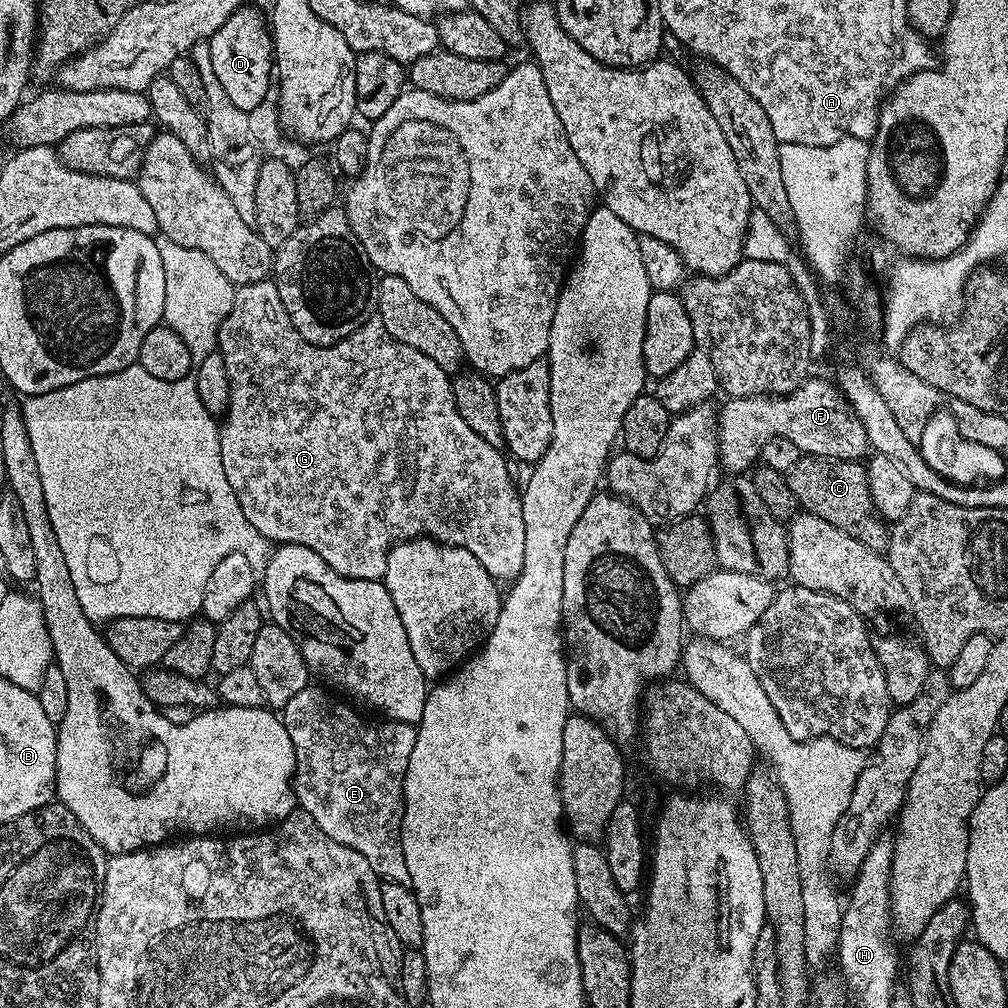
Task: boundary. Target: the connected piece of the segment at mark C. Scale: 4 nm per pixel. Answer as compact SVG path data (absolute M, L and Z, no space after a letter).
M804 454L786 473L786 479L803 511L813 512L818 518L826 518L830 526L838 526L842 534L858 538L858 542L870 550L883 553L887 549L890 528L874 506L874 498L870 496L868 469L863 463L837 462Z

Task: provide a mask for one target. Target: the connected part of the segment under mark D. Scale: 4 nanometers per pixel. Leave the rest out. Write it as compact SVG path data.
M245 6L240 11L230 14L222 27L207 41L210 46L210 63L214 65L214 74L218 77L218 83L226 89L230 102L238 106L238 110L249 114L255 113L255 108L268 96L268 91L274 88L274 49L272 46L272 34L269 25L260 17L260 12L251 6Z

